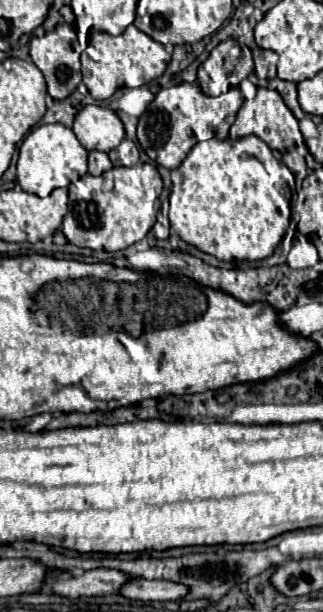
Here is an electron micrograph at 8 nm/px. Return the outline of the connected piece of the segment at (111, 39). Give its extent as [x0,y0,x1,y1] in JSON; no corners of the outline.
[82,26,170,100]

